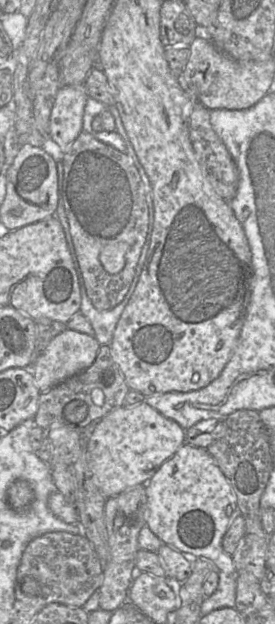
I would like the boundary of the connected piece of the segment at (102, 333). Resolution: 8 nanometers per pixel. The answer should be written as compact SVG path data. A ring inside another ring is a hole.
M149 246L143 247L136 267L135 276L125 298L118 305L116 305L114 308L110 310L97 310L93 306L92 301L89 299L87 295L83 274L81 274L81 276L77 276L81 293L80 312L91 323L95 332L95 338L100 345L110 346L116 325L138 283L140 274L142 272L142 269L148 256L148 252Z

